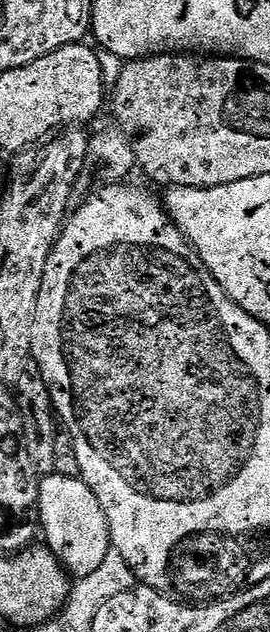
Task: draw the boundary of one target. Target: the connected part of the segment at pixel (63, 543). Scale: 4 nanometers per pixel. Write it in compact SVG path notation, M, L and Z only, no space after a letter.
M55 471L40 480L37 521L41 526L41 537L47 540L44 541L46 548L55 554L68 574L76 578L97 571L113 548L105 511L97 495L93 495L91 488L78 476L62 477L59 471Z

